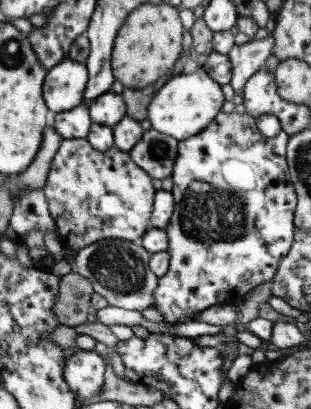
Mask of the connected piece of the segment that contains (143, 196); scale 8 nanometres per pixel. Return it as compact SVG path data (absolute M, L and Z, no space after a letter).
M81 138L63 140L60 151L53 159L44 190L50 203L58 238L67 251L64 257L75 270L75 259L71 255L79 249L89 247L95 241L114 238L140 243L152 227L155 193L159 189L155 189L153 177L133 161L129 152L121 151L117 146L113 146L109 151L97 151L88 138Z

